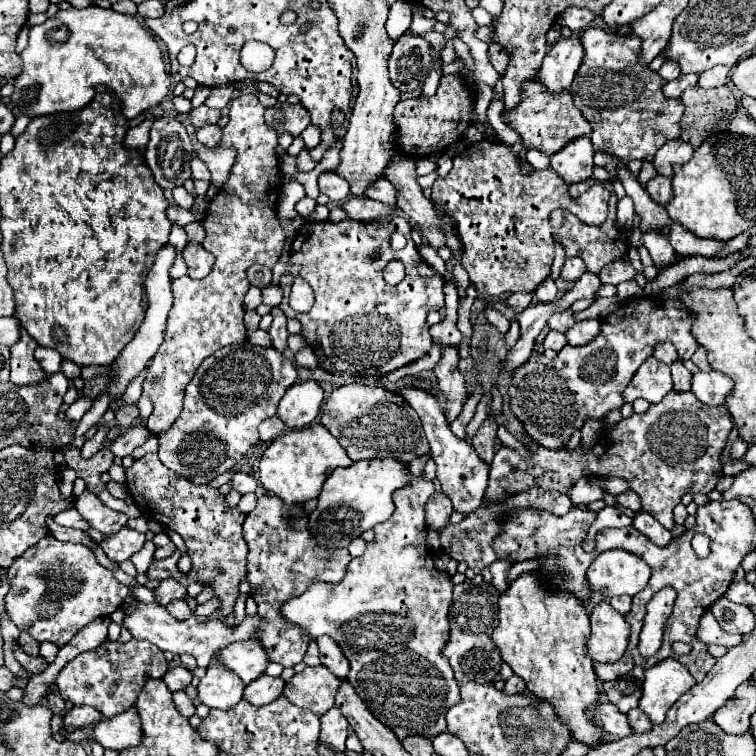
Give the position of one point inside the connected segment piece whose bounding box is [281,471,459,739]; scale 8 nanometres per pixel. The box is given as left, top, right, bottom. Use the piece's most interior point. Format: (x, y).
(389, 613)

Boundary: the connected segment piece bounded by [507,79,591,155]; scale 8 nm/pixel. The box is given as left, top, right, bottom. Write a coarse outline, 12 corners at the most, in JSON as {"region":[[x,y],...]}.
{"region":[[537,79],[507,125],[523,145],[553,155],[591,125],[569,93]]}

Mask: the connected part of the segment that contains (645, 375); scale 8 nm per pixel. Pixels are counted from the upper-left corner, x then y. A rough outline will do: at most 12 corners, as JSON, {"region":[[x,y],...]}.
{"region":[[649,357],[625,389],[637,397],[659,403],[673,389],[669,365]]}

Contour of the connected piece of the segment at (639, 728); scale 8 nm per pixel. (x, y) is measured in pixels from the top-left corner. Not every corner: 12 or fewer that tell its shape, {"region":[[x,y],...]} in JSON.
{"region":[[639,709],[627,713],[633,733],[645,733],[653,727]]}

